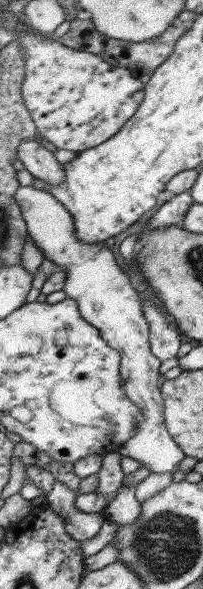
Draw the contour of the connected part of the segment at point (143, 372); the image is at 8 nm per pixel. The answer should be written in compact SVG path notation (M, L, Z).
M32 186L21 187L17 190L16 199L35 247L41 249L44 259L51 259L57 267L65 267L68 280L64 290L67 295L78 301L83 317L101 331L105 341L121 352L120 372L124 379L124 390L129 399L142 409L142 416L136 421L134 436L118 452L143 463L143 468L150 470L151 474L177 472L186 453L173 439L166 425L166 405L160 388L162 361L152 352L151 328L141 297L133 288L132 281L129 281L129 274L117 262L113 251L102 246L102 242L84 243L78 238L71 212L51 191Z

